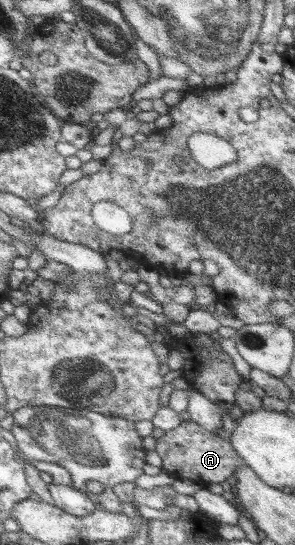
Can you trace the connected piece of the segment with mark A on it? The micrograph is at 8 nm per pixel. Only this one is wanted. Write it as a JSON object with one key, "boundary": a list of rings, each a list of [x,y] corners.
{"boundary":[[[182,420],[175,429],[166,431],[156,439],[155,449],[163,461],[161,470],[177,479],[190,479],[202,486],[221,484],[233,476],[237,468],[245,466],[229,440],[203,429],[193,420]]]}

